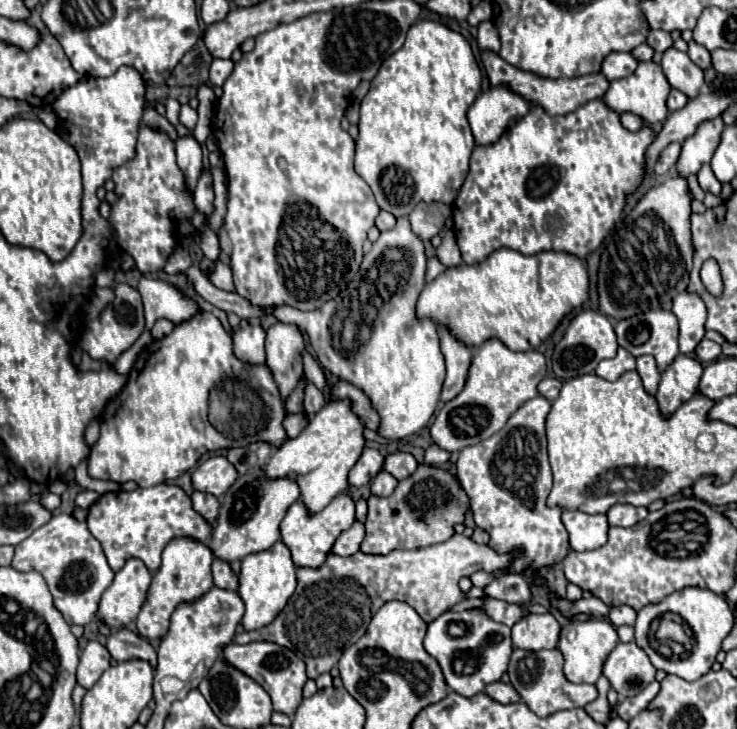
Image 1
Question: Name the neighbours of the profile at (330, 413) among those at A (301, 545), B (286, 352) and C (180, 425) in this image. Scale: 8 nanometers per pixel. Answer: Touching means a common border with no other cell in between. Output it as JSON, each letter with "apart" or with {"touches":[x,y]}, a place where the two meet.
{"A":{"touches":[320,509]},"B":"apart","C":{"touches":[281,444]}}

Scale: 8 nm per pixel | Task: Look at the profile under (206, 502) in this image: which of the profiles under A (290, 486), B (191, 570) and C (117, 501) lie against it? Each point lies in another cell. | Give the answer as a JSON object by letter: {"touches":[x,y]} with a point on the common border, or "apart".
{"A":{"touches":[218,513]},"B":"apart","C":{"touches":[199,513]}}

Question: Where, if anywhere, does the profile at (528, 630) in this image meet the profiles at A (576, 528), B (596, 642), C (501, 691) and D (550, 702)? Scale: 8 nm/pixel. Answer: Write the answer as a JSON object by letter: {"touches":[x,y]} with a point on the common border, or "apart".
{"A":"apart","B":{"touches":[559,637]},"C":"apart","D":{"touches":[535,650]}}

